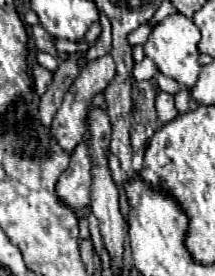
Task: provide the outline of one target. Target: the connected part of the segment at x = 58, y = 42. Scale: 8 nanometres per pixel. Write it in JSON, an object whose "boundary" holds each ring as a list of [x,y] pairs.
{"boundary":[[[53,39],[53,43],[55,43],[55,49],[61,55],[69,55],[69,53],[75,53],[75,51],[87,51],[87,47],[89,47],[89,43],[85,43],[85,41],[73,43],[73,41],[65,41],[65,39]]]}

